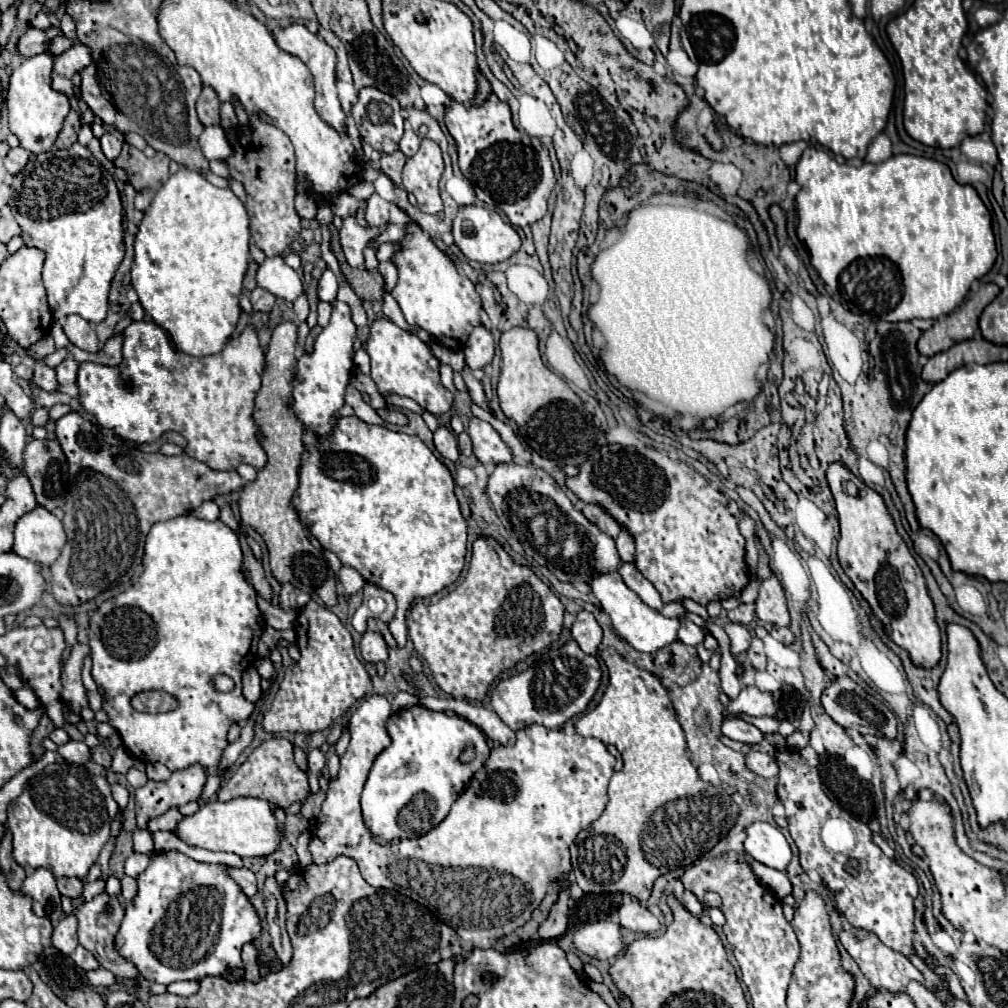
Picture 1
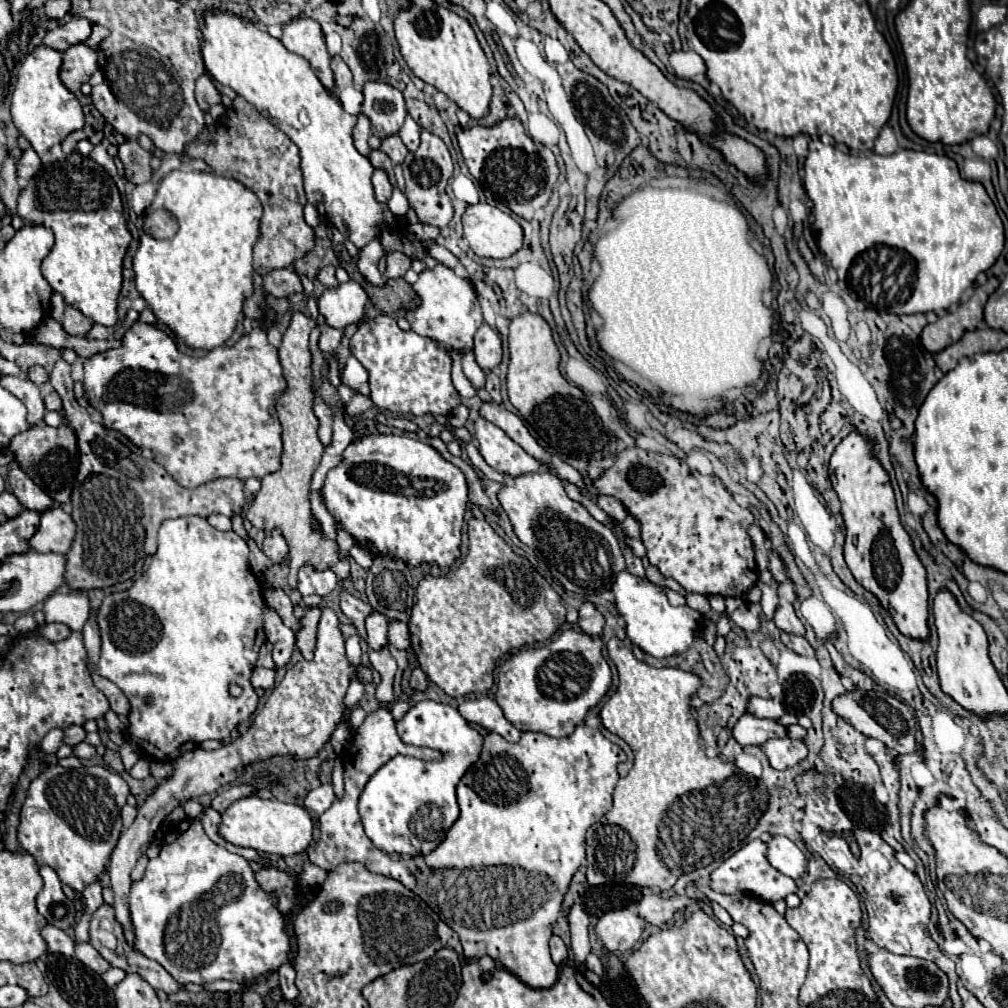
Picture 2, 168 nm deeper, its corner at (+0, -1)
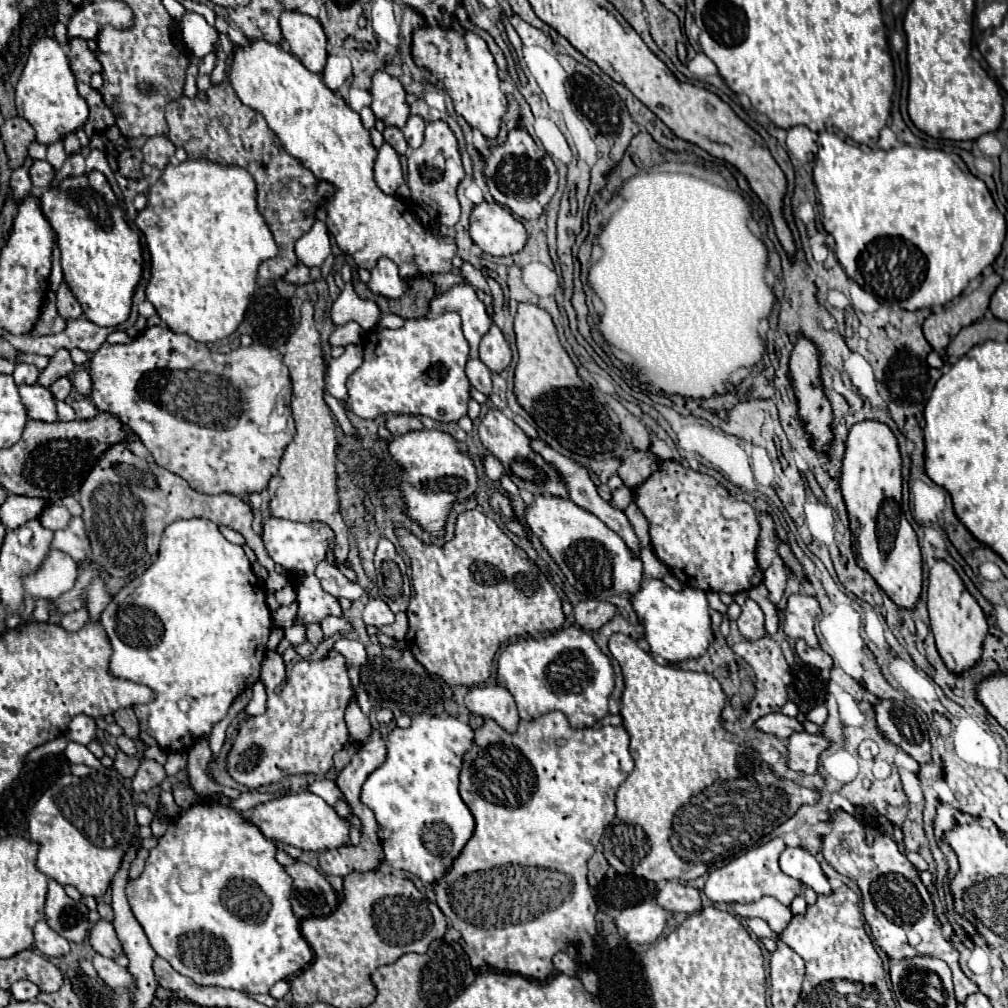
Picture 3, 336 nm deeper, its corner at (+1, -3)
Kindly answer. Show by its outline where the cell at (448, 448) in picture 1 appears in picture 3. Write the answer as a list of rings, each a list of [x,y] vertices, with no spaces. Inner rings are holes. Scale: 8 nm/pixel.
[[[484,455],[484,457],[482,457],[482,463],[484,463],[484,469],[486,469],[486,475],[488,475],[492,481],[498,481],[498,477],[504,473],[502,463],[500,463],[494,455]]]

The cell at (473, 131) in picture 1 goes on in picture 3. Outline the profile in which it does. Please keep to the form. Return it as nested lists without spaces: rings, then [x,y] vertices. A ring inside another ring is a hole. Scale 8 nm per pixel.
[[[522,127],[512,129],[502,145],[490,147],[490,153],[482,157],[482,173],[494,201],[506,205],[520,219],[538,219],[558,187],[556,165]]]

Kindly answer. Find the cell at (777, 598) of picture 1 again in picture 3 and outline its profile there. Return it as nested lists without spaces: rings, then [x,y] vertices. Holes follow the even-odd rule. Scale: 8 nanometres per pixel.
[[[794,593],[788,597],[788,605],[782,611],[782,629],[790,639],[804,639],[808,647],[818,647],[814,633],[814,619],[820,613],[820,605],[814,597]]]

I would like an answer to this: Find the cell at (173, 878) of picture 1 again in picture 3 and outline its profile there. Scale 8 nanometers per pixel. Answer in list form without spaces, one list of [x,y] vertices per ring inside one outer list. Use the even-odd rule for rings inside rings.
[[[200,801],[170,821],[164,837],[150,851],[142,875],[128,881],[126,887],[130,909],[156,955],[198,985],[226,987],[244,993],[268,993],[276,981],[304,969],[312,961],[312,949],[300,933],[300,921],[292,913],[292,879],[274,855],[274,841],[266,839],[258,827],[244,821],[234,809],[214,801]],[[192,933],[196,933],[198,947],[182,947],[182,937]]]

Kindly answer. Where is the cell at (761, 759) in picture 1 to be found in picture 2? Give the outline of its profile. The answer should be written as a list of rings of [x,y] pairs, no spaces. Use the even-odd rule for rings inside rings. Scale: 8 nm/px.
[[[771,739],[763,745],[765,755],[769,757],[769,763],[773,769],[789,769],[799,765],[807,757],[807,745],[803,739]]]

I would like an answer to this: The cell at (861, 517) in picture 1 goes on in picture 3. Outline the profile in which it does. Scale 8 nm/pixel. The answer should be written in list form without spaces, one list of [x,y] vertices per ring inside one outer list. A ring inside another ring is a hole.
[[[862,421],[850,429],[846,441],[846,453],[842,459],[840,471],[840,489],[846,503],[852,541],[856,549],[856,561],[860,569],[866,569],[870,577],[878,583],[878,587],[902,609],[912,611],[922,593],[922,557],[914,529],[908,521],[904,521],[900,499],[902,499],[902,471],[900,471],[900,453],[894,433],[878,421]]]

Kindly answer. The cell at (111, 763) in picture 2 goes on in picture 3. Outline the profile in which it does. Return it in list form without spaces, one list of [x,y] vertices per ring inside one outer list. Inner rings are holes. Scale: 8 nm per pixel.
[[[120,749],[116,751],[116,757],[114,757],[114,769],[118,769],[118,773],[126,779],[130,779],[134,773],[136,773],[136,767],[138,767],[138,759],[136,757],[128,757],[126,753],[122,753]]]

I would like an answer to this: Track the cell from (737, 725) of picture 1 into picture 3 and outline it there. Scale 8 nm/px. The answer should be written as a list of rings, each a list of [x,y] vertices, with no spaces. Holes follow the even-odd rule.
[[[768,713],[766,717],[760,717],[758,721],[754,721],[754,729],[774,735],[778,739],[788,739],[792,733],[802,731],[802,725],[796,719],[786,717],[782,713]]]

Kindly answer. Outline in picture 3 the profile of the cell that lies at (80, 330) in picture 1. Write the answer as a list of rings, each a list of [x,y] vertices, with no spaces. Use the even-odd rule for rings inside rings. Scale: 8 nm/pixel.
[[[66,283],[60,285],[60,289],[56,293],[56,299],[58,299],[58,313],[60,313],[60,317],[64,317],[64,319],[78,319],[78,317],[82,317],[80,303],[72,295],[72,291],[66,287]]]

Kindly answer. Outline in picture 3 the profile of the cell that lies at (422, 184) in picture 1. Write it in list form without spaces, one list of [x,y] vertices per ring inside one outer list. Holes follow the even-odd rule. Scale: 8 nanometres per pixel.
[[[434,121],[426,125],[424,143],[408,155],[408,187],[412,201],[418,203],[434,221],[444,227],[454,227],[460,219],[460,205],[456,197],[456,187],[464,179],[464,169],[458,153],[458,143],[454,133],[444,121]]]

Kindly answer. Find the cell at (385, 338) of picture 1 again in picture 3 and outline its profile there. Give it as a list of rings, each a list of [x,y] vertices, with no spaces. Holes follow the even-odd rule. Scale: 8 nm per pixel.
[[[442,313],[438,317],[420,317],[408,319],[400,329],[370,329],[362,337],[364,347],[364,363],[362,367],[348,379],[348,405],[358,417],[374,419],[376,415],[424,415],[436,421],[458,421],[466,415],[470,401],[470,383],[464,373],[464,365],[468,361],[468,343],[460,329],[458,313]]]

